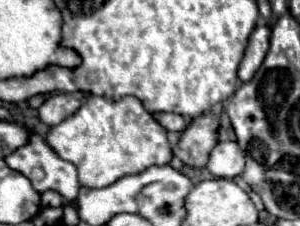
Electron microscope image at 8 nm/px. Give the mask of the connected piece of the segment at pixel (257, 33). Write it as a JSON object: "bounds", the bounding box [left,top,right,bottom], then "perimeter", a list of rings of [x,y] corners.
{"bounds":[239,24,271,80],"perimeter":[[[259,24],[251,32],[245,56],[239,64],[241,80],[251,80],[251,76],[255,74],[255,68],[259,68],[259,64],[263,62],[263,56],[267,54],[267,48],[269,48],[269,36],[271,36],[271,28],[267,24]]]}

